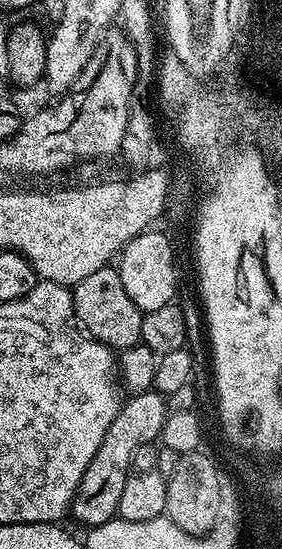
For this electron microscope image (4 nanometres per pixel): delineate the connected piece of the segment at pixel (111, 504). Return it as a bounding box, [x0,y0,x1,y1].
[71,390,166,528]

